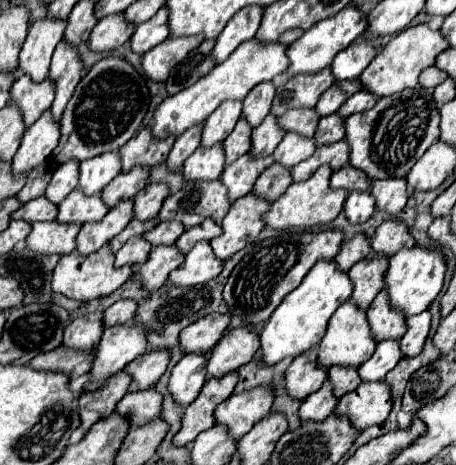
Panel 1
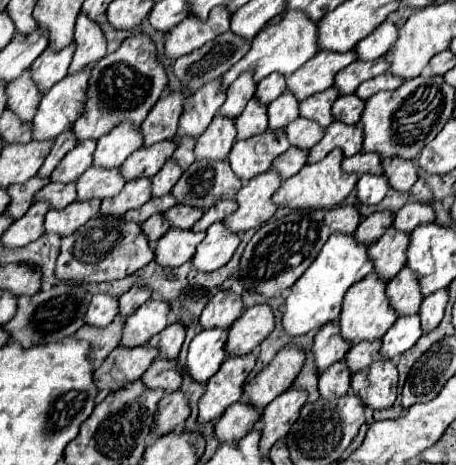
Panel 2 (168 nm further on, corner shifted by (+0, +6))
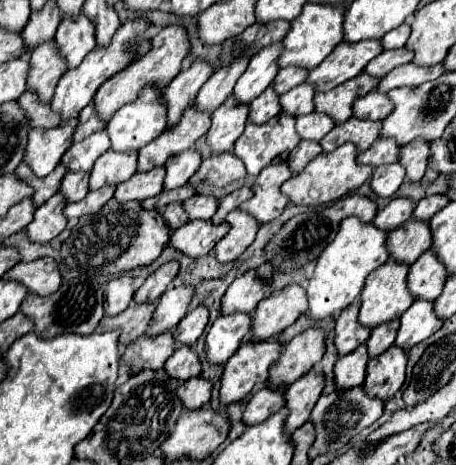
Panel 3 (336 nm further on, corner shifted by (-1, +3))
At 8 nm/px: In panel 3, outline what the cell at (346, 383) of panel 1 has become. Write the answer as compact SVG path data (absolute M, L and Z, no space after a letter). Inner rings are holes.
M389 321L389 325L379 325L377 329L373 329L367 341L369 355L377 357L383 351L387 351L393 345L393 337L397 337L397 321Z

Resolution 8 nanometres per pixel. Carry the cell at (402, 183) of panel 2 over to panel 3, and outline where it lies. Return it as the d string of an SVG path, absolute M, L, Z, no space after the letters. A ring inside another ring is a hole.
M413 141L413 145L401 147L401 165L407 169L409 181L421 181L429 161L429 145L425 141Z

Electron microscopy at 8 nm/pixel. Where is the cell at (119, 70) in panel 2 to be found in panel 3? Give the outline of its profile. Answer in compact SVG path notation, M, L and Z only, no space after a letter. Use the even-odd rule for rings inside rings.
M183 25L165 27L157 37L153 37L153 47L151 47L151 51L145 57L133 61L127 69L123 69L121 73L113 75L109 81L105 81L99 87L99 91L95 95L95 109L97 109L99 117L109 121L113 117L113 113L119 107L131 103L137 97L137 93L141 91L141 87L145 87L147 83L153 83L153 85L159 85L161 89L165 89L169 85L169 81L181 71L181 63L187 57L187 53L189 53L187 29Z

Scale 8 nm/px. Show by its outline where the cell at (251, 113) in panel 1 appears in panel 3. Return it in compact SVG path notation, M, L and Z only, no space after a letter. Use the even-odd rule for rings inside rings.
M285 67L285 69L279 69L279 73L277 73L277 77L275 77L275 91L279 93L279 95L283 95L283 93L287 93L289 89L293 89L293 87L297 87L297 85L301 85L305 79L307 79L307 71L305 69L297 69L297 67Z

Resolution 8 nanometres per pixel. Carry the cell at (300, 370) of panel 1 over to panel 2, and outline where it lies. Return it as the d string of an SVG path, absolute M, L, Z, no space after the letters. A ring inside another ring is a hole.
M338 322L326 324L324 328L320 328L312 344L312 356L314 356L316 370L322 374L326 368L340 362L348 350L350 350L350 344L340 338Z

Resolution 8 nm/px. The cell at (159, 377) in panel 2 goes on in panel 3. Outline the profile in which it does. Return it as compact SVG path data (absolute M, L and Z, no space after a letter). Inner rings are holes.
M179 345L175 349L175 353L167 359L165 363L165 369L171 377L175 379L191 379L191 377L197 377L201 373L201 359L199 355L193 351L193 347L189 345Z

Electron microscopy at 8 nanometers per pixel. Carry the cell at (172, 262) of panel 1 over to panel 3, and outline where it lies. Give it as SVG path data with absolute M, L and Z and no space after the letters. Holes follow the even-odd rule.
M187 221L181 229L173 231L169 245L177 251L183 251L189 257L203 257L207 255L213 245L229 231L229 223L215 225L213 221Z

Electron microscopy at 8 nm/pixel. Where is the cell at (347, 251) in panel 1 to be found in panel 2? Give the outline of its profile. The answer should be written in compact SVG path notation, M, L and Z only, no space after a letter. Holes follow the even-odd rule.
M376 212L376 214L370 214L368 218L364 218L356 232L354 232L354 238L356 242L360 244L374 244L388 228L392 226L392 212Z

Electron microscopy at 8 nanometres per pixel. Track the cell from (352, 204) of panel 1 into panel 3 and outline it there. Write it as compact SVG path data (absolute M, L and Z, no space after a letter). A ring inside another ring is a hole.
M401 163L381 165L373 171L371 189L381 197L391 197L399 189L403 179L405 179L405 169Z

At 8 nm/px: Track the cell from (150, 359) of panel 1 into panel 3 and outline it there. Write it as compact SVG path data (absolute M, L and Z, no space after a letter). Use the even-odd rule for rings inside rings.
M205 305L195 307L195 309L189 311L187 317L175 327L175 331L173 331L175 341L177 341L179 345L193 345L193 343L201 337L207 321L209 321L209 309L205 309Z

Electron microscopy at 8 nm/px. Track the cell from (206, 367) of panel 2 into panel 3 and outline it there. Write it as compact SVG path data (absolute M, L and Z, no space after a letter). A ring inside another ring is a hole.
M249 313L219 315L207 333L207 357L211 363L225 363L243 343L251 329Z

